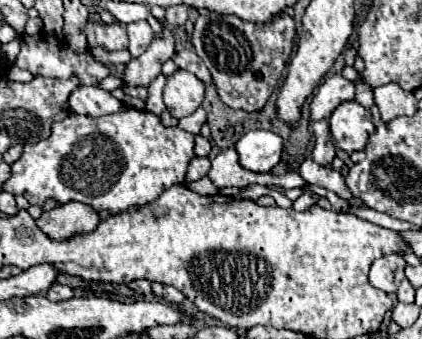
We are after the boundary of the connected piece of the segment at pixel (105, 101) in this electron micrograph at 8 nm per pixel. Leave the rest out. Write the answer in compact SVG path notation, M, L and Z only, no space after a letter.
M77 87L69 95L69 105L79 115L91 115L101 117L107 113L115 113L121 109L121 101L117 101L109 91L101 87Z

